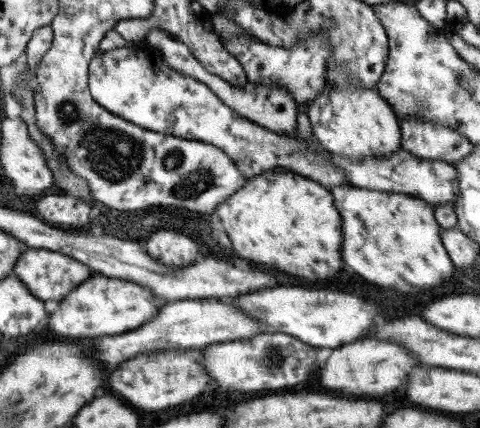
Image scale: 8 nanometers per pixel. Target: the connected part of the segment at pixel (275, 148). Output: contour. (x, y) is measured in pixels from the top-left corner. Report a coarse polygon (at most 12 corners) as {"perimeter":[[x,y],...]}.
{"perimeter":[[152,47],[97,51],[88,90],[136,127],[218,147],[245,178],[350,184],[231,112]]}

